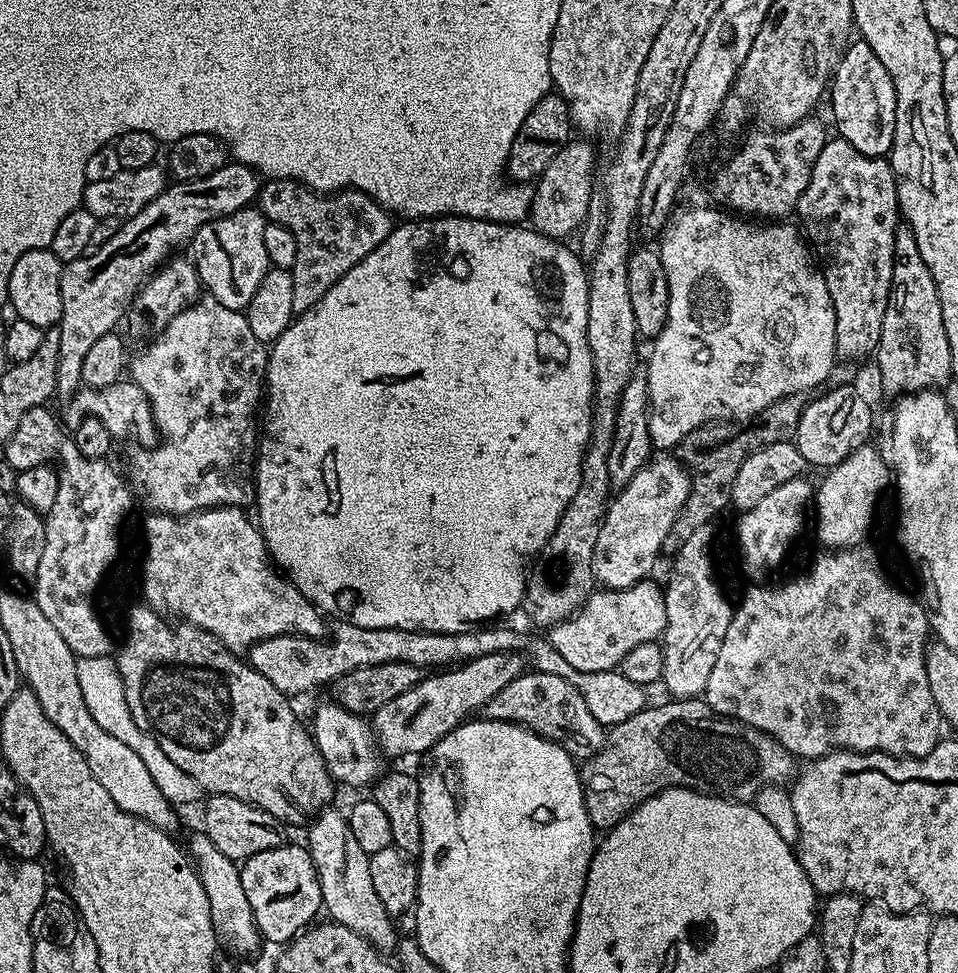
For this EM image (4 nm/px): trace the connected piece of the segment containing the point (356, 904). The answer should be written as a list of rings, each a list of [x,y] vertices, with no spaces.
[[[324,810],[311,821],[308,828],[308,840],[306,847],[310,858],[314,862],[314,870],[318,874],[318,886],[322,890],[322,908],[325,913],[329,912],[335,923],[354,930],[354,934],[362,934],[366,942],[370,942],[375,948],[385,954],[395,953],[398,943],[396,928],[393,917],[389,916],[386,906],[382,906],[378,894],[374,894],[374,882],[370,882],[370,866],[368,865],[369,855],[364,853],[354,838],[353,831],[348,825],[345,813]]]

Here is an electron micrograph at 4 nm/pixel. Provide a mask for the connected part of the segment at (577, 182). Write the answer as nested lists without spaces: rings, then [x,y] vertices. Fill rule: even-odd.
[[[569,139],[550,158],[550,166],[538,177],[532,194],[531,227],[551,240],[563,241],[583,225],[588,202],[594,195],[592,171],[596,168],[596,152],[584,140]]]

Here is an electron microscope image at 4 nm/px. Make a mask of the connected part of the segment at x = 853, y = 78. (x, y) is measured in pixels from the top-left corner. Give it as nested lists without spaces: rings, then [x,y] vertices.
[[[856,38],[844,50],[844,55],[836,63],[836,70],[830,81],[832,96],[832,116],[836,119],[839,139],[850,142],[854,150],[867,156],[887,157],[894,142],[894,122],[896,121],[896,95],[894,82],[886,74],[886,66],[878,62],[874,50],[865,40]]]

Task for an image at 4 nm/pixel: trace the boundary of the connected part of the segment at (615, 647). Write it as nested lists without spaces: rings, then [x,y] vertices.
[[[645,578],[629,588],[593,591],[579,612],[561,624],[552,625],[546,636],[548,643],[570,662],[570,666],[574,666],[574,670],[611,672],[619,669],[622,658],[626,658],[634,646],[659,641],[668,627],[664,588],[654,581]]]

